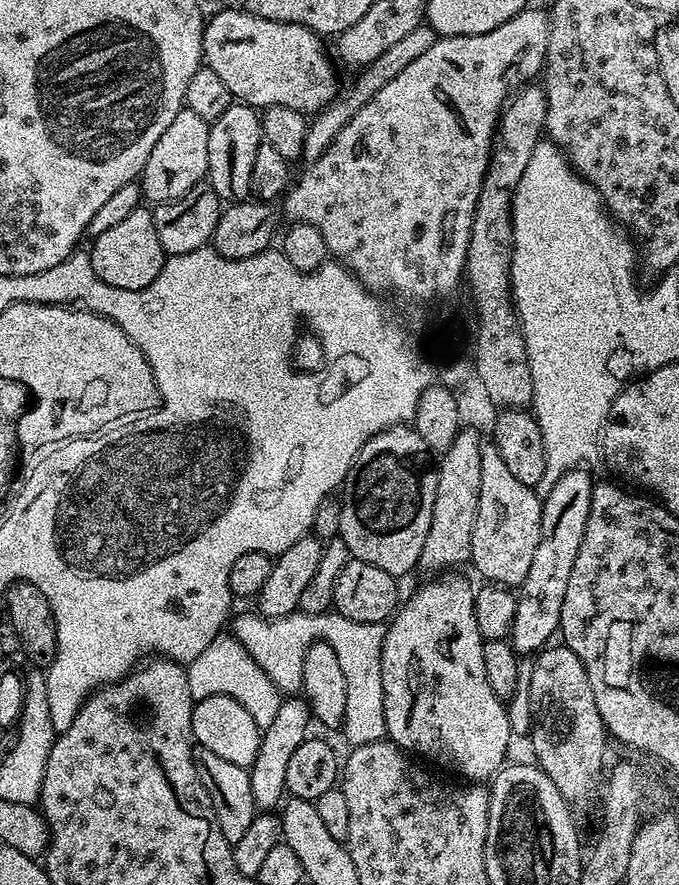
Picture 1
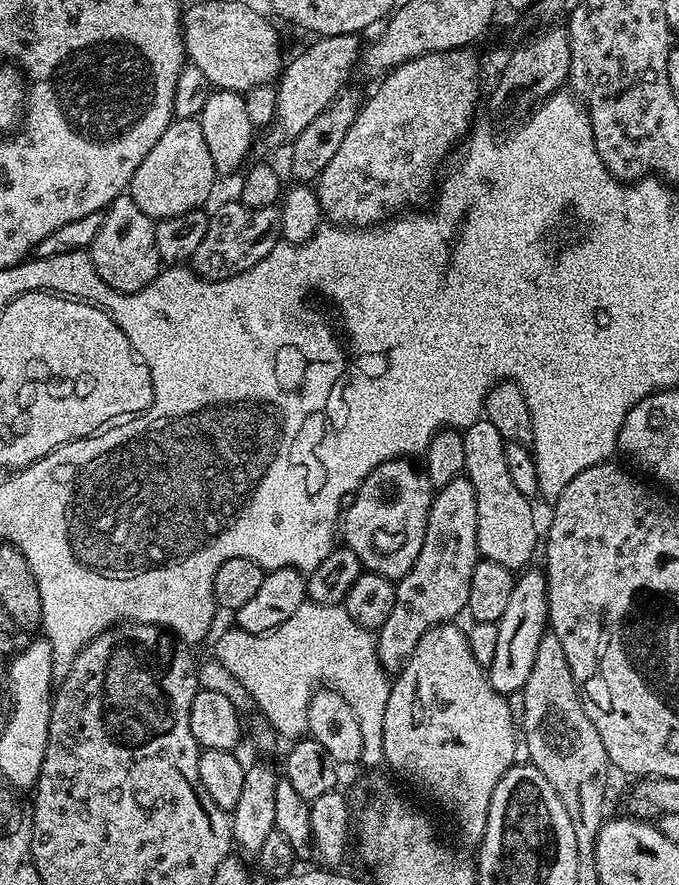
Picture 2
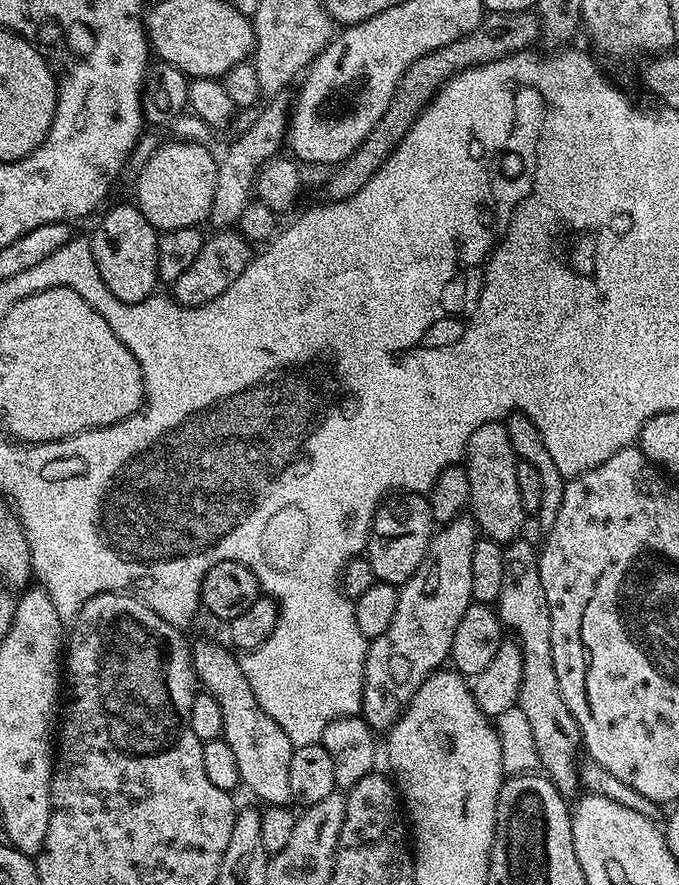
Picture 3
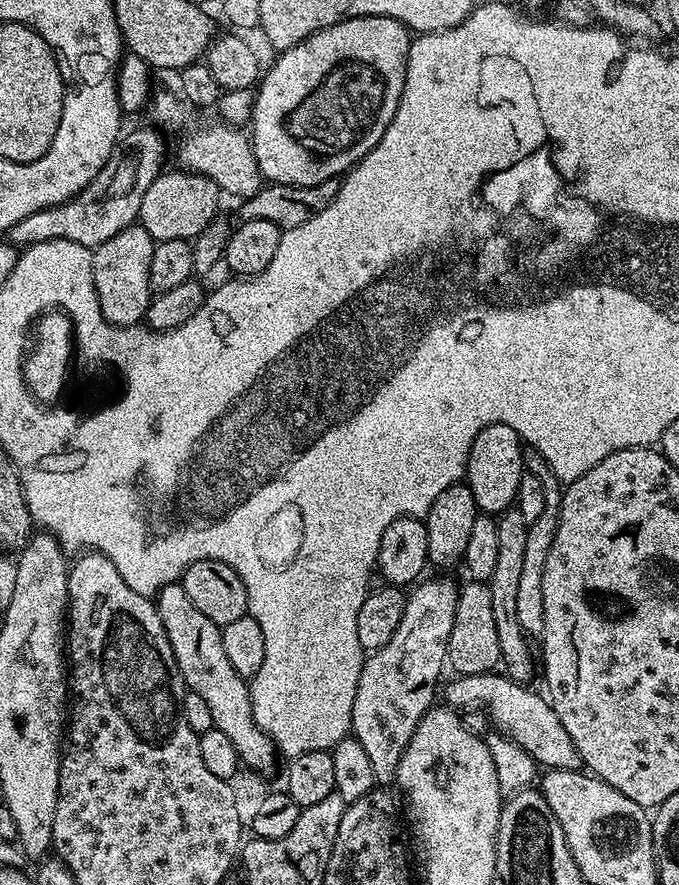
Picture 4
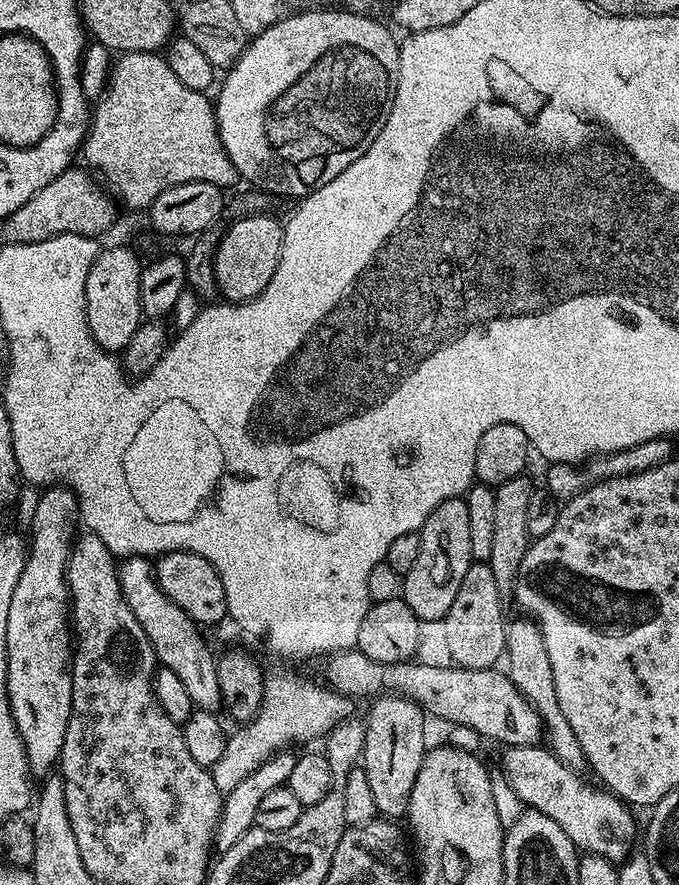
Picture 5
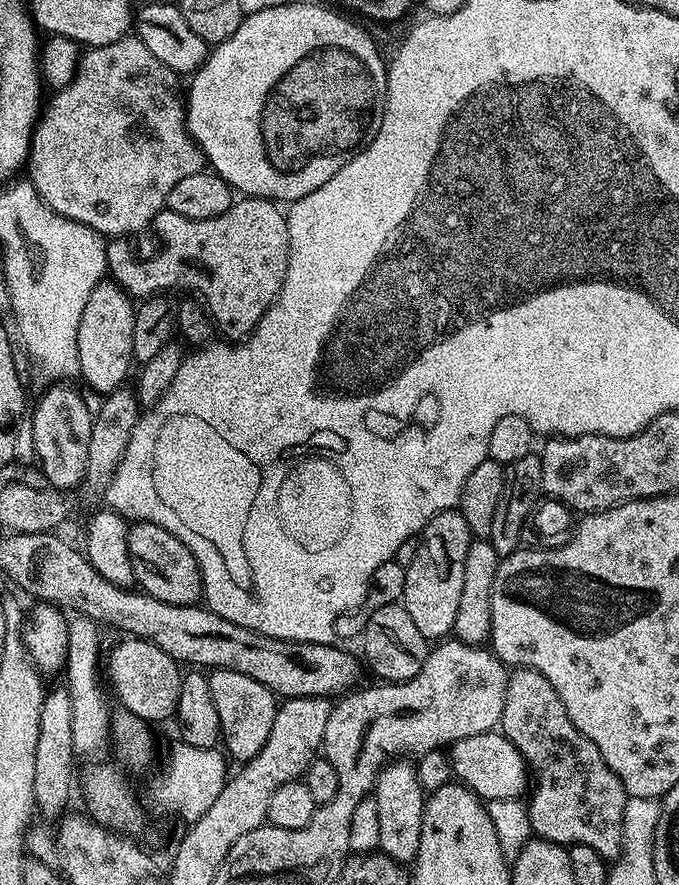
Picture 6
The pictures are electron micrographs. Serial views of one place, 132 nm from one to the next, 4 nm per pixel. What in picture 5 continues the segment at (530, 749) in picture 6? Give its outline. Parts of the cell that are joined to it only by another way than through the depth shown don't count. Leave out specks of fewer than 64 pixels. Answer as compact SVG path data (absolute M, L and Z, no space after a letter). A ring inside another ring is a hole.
M509 619L506 630L504 660L510 682L514 682L514 686L538 714L542 725L542 740L548 751L555 754L563 764L583 765L585 758L582 754L582 746L578 746L578 738L574 738L574 730L570 730L570 722L566 722L566 714L562 714L562 706L558 706L558 690L554 690L554 670L550 666L550 654L546 654L546 640L542 638L535 620L520 619L524 620Z

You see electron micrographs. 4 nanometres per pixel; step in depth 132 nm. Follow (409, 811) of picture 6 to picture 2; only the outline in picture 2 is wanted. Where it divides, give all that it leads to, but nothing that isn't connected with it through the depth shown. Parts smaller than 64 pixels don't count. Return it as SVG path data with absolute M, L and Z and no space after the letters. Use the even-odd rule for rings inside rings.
M467 475L454 478L433 495L428 511L426 534L422 538L422 550L406 575L396 584L396 601L390 610L390 618L382 622L375 633L376 653L385 672L395 674L410 658L414 646L431 628L457 619L459 612L468 607L470 578L478 559L478 502L476 491Z

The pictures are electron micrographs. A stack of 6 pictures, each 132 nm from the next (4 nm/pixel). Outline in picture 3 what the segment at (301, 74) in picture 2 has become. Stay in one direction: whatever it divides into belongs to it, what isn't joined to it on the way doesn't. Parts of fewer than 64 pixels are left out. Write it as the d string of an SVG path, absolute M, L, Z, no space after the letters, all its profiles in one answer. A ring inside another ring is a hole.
M283 92L271 97L269 105L263 108L246 132L242 133L217 161L214 196L211 199L211 214L208 219L215 229L222 230L236 224L242 210L252 198L256 173L266 161L279 155L283 149L290 122L290 98L287 96L288 94Z

